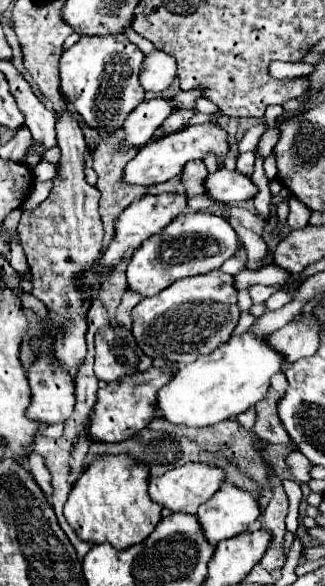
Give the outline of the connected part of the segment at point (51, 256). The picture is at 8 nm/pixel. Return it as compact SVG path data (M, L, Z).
M70 104L66 106L68 112L62 114L56 122L60 162L58 162L58 172L50 196L36 210L22 212L18 224L18 236L28 266L34 274L32 294L46 304L52 320L58 322L60 326L54 338L54 352L60 364L74 374L82 358L86 356L84 336L88 330L88 320L86 320L88 300L82 300L80 288L82 288L82 280L86 280L86 272L90 272L90 268L102 254L100 250L104 240L104 228L98 212L100 192L94 186L88 186L88 182L84 180L86 142L78 126L76 114L70 114Z

